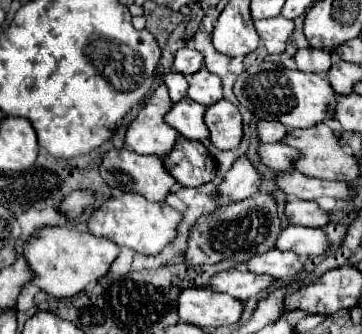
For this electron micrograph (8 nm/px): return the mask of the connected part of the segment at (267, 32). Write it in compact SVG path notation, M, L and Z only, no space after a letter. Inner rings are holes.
M273 17L273 19L259 19L255 21L255 29L269 53L283 53L285 45L293 33L293 21L285 17Z

